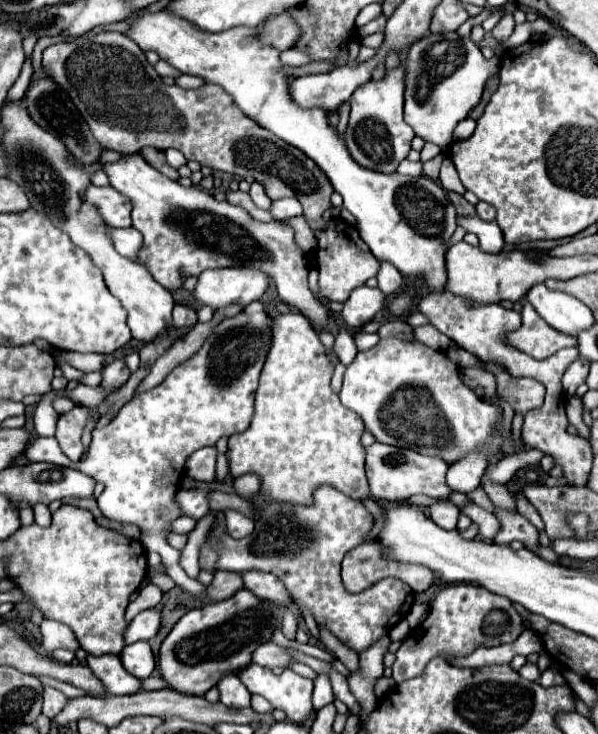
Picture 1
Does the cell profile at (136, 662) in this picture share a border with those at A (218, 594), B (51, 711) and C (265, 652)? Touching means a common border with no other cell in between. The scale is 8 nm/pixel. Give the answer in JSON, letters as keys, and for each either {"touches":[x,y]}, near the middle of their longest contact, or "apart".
{"A":"apart","B":"apart","C":"apart"}

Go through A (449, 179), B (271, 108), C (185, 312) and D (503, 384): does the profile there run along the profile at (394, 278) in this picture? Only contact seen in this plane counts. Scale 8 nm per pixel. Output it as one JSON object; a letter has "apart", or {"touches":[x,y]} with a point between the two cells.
{"A":"apart","B":{"touches":[394,267]},"C":"apart","D":"apart"}

